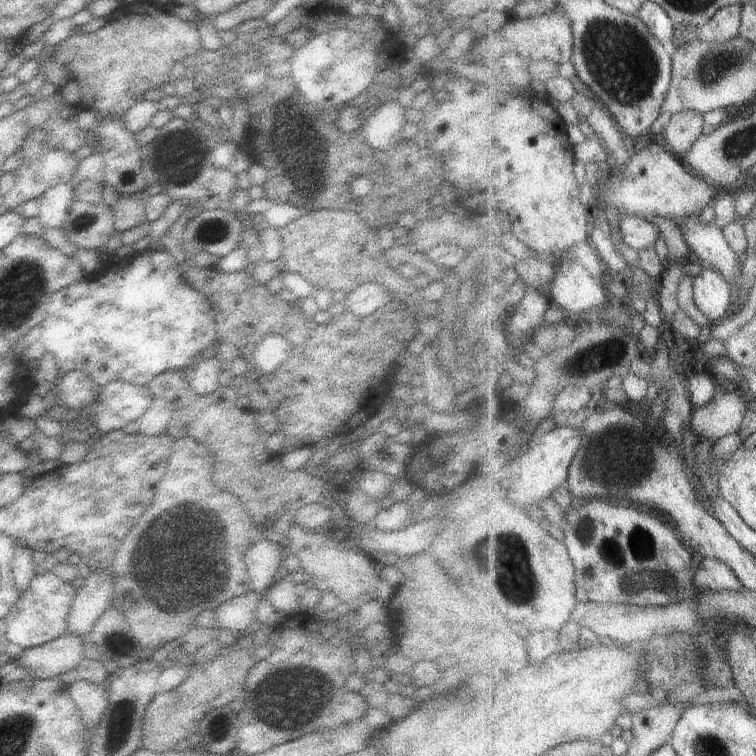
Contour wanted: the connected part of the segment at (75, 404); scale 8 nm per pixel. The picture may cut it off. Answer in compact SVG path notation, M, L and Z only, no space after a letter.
M72 370L64 374L58 382L56 397L65 408L78 411L90 406L99 389L100 386L96 385L86 372Z

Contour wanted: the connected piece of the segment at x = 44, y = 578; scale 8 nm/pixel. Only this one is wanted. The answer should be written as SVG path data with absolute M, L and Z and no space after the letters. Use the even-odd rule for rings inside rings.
M39 571L20 592L15 606L2 618L7 644L17 644L22 649L28 649L61 636L66 630L67 617L76 591L70 583L55 574Z

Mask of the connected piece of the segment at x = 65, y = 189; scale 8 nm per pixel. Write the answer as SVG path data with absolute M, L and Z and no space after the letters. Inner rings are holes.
M74 182L59 183L40 194L38 221L43 229L60 227L69 214L74 198Z

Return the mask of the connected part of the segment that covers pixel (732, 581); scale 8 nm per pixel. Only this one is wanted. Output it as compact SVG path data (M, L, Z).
M704 557L694 571L694 587L710 591L738 591L743 584L725 561Z

